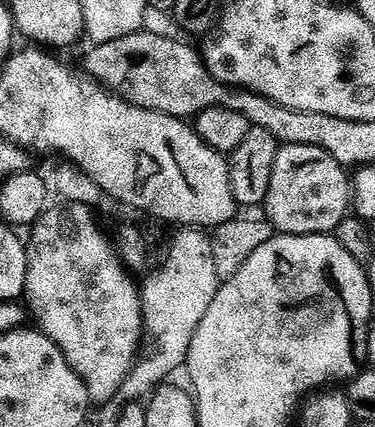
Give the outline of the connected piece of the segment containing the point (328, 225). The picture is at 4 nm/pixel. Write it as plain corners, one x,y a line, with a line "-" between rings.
281,145
269,182
267,221
280,234
332,234
344,225
354,202
354,182
348,174
345,166
322,148

